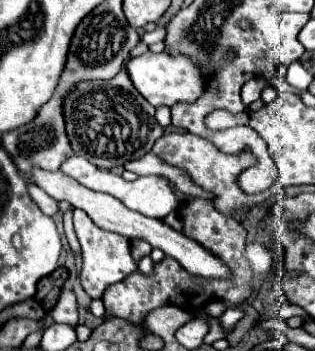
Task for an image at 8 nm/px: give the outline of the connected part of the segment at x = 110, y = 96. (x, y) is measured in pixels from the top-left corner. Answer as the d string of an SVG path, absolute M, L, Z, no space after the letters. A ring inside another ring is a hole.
M126 66L112 78L112 80L80 80L62 100L62 112L66 120L66 134L72 144L72 150L76 156L86 158L98 168L122 168L126 162L136 160L152 150L154 142L162 136L164 128L154 118L154 106L140 96L140 92L134 88L132 80L128 80Z

